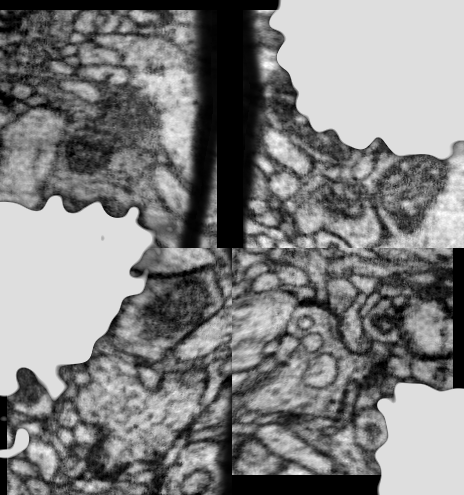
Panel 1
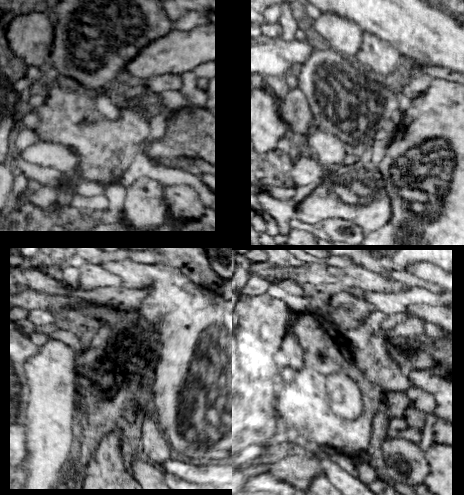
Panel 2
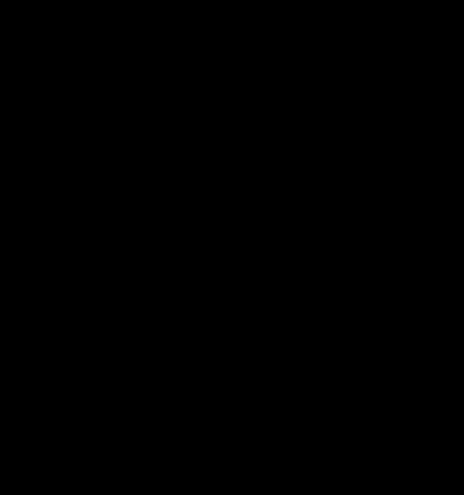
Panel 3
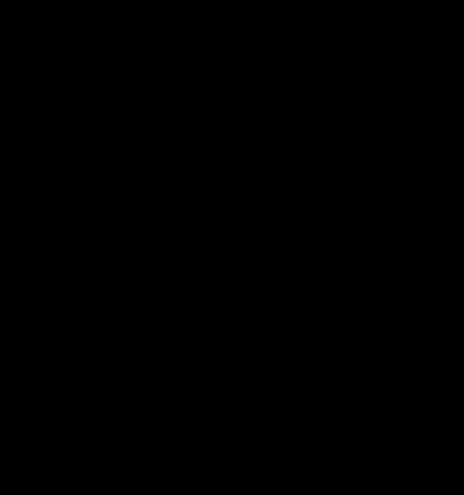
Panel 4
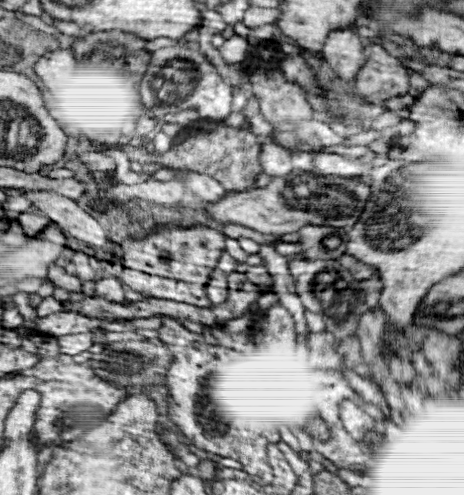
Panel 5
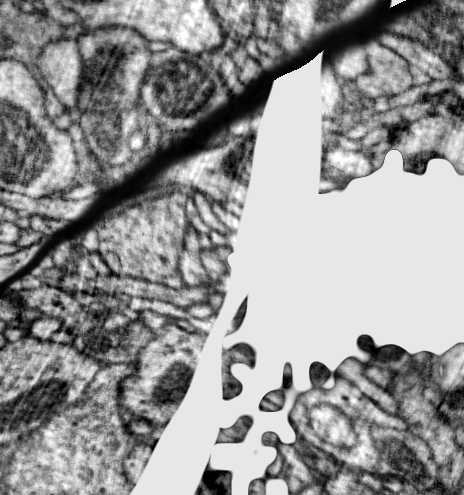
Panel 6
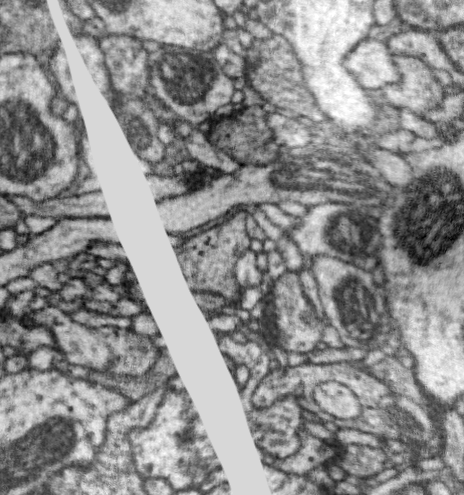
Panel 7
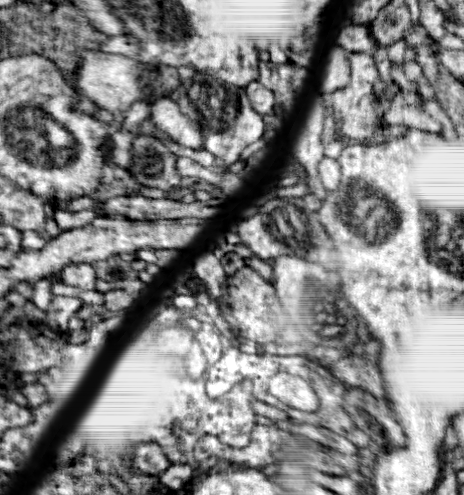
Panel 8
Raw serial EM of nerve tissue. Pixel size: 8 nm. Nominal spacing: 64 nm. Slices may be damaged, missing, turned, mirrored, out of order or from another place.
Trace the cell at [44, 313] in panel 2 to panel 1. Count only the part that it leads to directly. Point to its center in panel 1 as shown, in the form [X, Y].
[21, 91]

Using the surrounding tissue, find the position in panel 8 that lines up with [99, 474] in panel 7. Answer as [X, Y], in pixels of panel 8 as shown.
[88, 450]

